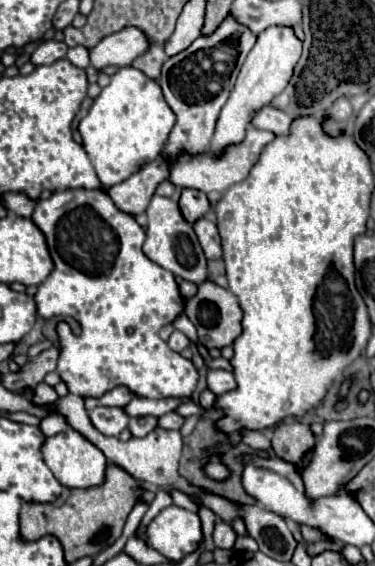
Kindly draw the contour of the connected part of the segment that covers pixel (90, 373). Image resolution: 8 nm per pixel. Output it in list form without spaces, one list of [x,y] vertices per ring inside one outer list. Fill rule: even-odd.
[[[62,190],[52,194],[48,200],[36,202],[32,222],[44,234],[54,262],[54,270],[38,284],[38,292],[34,294],[36,314],[44,320],[52,316],[72,316],[82,326],[82,332],[74,342],[58,342],[60,360],[56,370],[68,390],[82,398],[100,398],[116,386],[126,386],[140,398],[188,398],[196,388],[198,372],[190,360],[170,350],[158,336],[162,326],[180,316],[184,310],[184,298],[178,292],[172,272],[144,256],[142,244],[146,236],[134,216],[118,210],[112,198],[102,190]],[[128,328],[134,332],[128,334]]]

